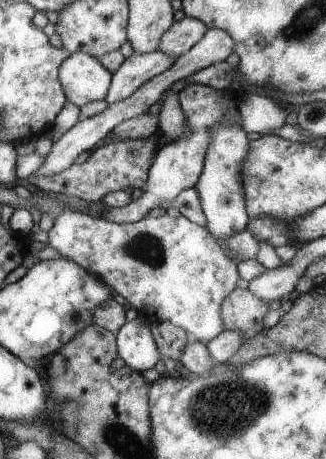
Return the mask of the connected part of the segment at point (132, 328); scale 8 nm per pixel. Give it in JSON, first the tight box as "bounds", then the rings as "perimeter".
{"bounds":[116,316,158,373],"perimeter":[[[136,316],[133,320],[124,321],[122,326],[116,331],[116,344],[119,346],[119,355],[121,363],[128,365],[131,369],[141,373],[146,368],[152,368],[158,362],[158,351],[152,340],[151,329],[146,320],[139,319]]]}

